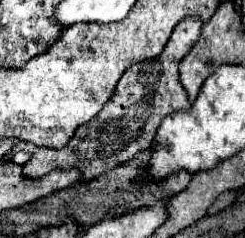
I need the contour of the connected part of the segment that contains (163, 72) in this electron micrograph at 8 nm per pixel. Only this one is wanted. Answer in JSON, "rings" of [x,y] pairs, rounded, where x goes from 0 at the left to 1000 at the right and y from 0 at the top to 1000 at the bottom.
{"rings":[[[759,67],[694,143],[686,185],[669,193],[661,227],[620,252],[555,261],[539,269],[498,328],[482,336],[482,361],[457,395],[457,412],[424,437],[424,454],[343,529],[327,529],[302,571],[278,588],[278,605],[245,630],[229,622],[147,622],[122,655],[122,681],[98,689],[106,739],[180,739],[188,723],[220,706],[327,706],[335,756],[376,756],[449,706],[539,672],[563,639],[588,639],[612,622],[637,571],[637,538],[653,529],[653,504],[686,487],[710,462],[767,454],[767,395],[751,361],[735,353],[727,311],[727,235],[702,218],[767,218],[784,185],[808,168],[824,118],[824,84],[808,67]]]}

